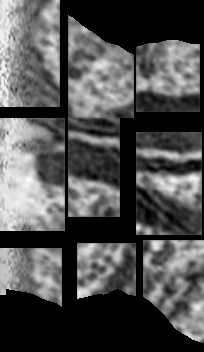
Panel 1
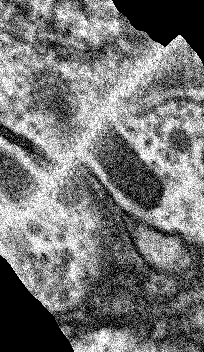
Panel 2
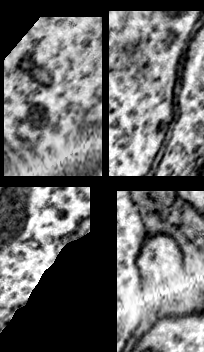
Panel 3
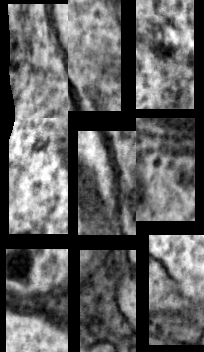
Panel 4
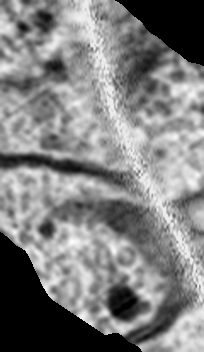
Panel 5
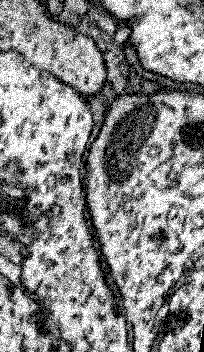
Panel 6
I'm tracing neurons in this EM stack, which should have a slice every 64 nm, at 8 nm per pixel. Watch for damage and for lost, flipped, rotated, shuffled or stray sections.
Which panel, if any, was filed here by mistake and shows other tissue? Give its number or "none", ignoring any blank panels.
none

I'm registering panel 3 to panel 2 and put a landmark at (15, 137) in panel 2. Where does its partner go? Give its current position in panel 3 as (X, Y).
(178, 78)

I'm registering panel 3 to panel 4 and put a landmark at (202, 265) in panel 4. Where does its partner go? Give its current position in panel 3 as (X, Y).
(95, 57)

